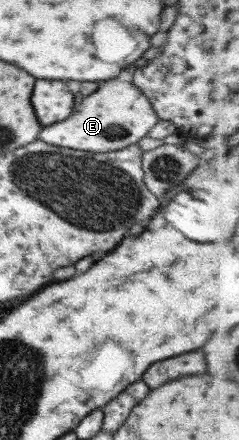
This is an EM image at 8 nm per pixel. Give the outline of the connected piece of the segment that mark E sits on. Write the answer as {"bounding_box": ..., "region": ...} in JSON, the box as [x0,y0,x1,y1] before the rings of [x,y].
{"bounding_box":[39,79,158,153],"region":[[[111,79],[99,83],[96,91],[83,97],[71,111],[71,117],[57,121],[55,125],[43,127],[39,131],[39,139],[47,145],[66,149],[91,153],[115,152],[125,149],[128,145],[137,144],[158,120],[148,99],[141,95],[132,83]]]}

